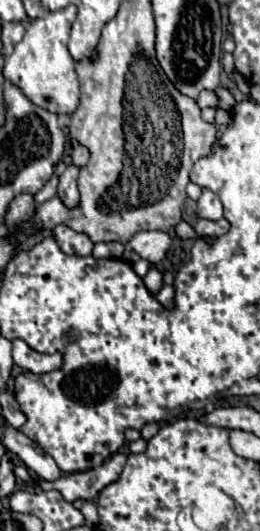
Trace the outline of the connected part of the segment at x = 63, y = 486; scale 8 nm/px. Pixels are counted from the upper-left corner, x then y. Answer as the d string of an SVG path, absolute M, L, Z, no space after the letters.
M116 453L108 461L104 461L100 467L62 475L56 483L48 483L38 477L36 477L36 481L38 481L40 489L44 489L44 491L48 491L48 489L60 491L62 497L70 503L78 497L82 497L84 501L90 501L90 499L96 499L104 487L108 487L110 483L116 483L120 479L120 471L122 471L124 463L126 463L126 455Z

